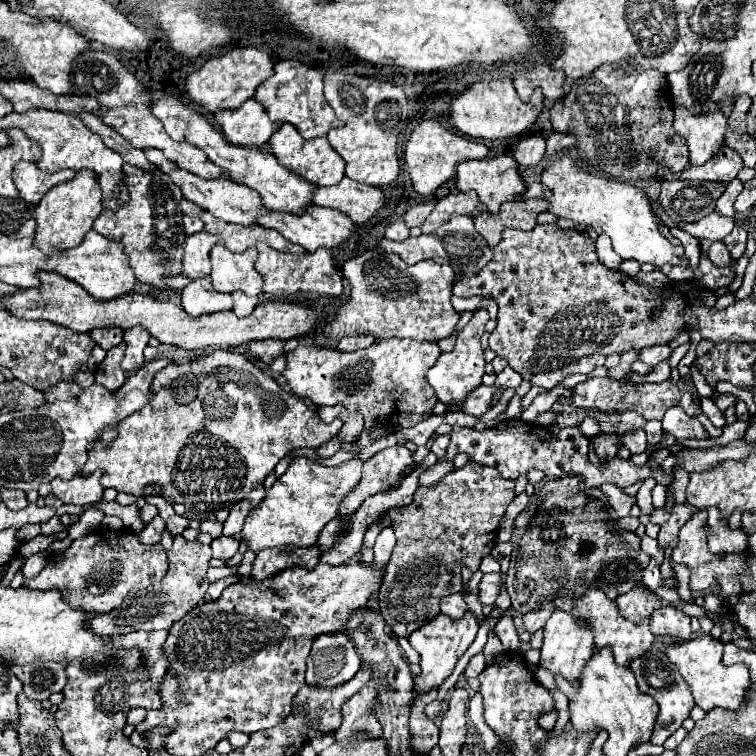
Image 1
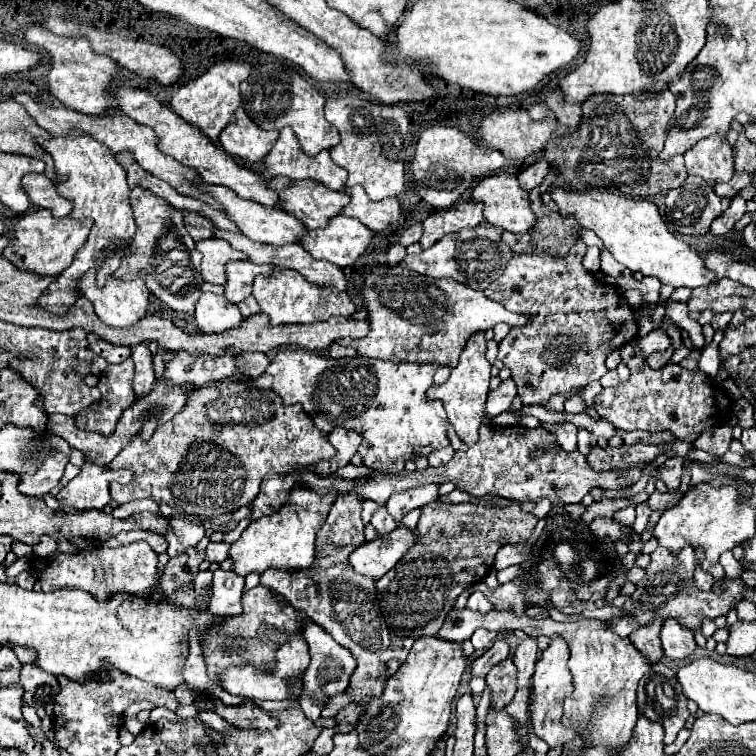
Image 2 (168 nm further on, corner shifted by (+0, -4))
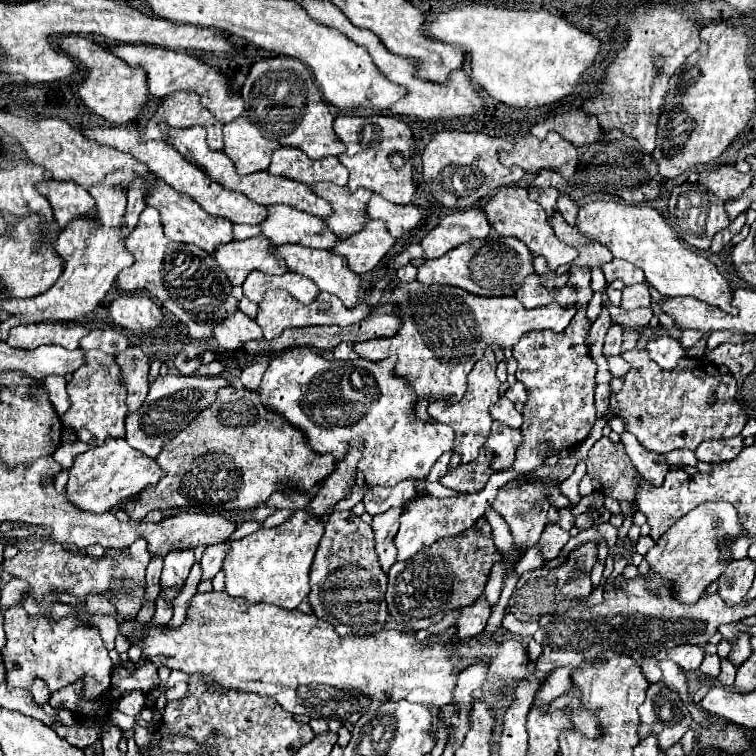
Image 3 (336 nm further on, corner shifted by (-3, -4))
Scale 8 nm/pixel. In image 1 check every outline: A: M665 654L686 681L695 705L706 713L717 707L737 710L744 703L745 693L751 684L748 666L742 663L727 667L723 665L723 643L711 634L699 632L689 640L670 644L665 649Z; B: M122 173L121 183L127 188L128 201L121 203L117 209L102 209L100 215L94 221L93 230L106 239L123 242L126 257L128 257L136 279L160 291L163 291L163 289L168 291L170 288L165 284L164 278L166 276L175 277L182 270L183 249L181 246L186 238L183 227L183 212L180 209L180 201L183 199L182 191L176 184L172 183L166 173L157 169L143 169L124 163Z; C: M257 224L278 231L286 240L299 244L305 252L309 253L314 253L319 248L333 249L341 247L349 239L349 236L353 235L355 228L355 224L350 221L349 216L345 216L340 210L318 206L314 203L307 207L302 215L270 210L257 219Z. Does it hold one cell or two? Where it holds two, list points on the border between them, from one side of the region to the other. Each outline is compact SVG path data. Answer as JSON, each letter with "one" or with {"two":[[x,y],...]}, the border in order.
{"A":"one","B":"one","C":"one"}

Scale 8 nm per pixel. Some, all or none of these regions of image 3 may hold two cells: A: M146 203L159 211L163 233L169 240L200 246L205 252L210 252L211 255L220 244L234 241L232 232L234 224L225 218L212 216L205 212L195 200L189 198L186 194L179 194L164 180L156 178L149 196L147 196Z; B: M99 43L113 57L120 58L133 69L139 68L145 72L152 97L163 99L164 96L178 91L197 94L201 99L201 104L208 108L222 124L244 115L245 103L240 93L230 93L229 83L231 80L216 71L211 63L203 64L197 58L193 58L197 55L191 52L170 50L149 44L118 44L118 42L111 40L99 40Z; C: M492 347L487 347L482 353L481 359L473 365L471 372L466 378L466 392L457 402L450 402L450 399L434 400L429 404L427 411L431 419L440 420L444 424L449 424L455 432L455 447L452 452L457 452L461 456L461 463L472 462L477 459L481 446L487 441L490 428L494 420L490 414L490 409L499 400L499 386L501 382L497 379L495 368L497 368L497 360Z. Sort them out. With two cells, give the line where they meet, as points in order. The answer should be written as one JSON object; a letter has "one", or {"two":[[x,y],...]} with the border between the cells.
{"A":"one","B":"one","C":"one"}

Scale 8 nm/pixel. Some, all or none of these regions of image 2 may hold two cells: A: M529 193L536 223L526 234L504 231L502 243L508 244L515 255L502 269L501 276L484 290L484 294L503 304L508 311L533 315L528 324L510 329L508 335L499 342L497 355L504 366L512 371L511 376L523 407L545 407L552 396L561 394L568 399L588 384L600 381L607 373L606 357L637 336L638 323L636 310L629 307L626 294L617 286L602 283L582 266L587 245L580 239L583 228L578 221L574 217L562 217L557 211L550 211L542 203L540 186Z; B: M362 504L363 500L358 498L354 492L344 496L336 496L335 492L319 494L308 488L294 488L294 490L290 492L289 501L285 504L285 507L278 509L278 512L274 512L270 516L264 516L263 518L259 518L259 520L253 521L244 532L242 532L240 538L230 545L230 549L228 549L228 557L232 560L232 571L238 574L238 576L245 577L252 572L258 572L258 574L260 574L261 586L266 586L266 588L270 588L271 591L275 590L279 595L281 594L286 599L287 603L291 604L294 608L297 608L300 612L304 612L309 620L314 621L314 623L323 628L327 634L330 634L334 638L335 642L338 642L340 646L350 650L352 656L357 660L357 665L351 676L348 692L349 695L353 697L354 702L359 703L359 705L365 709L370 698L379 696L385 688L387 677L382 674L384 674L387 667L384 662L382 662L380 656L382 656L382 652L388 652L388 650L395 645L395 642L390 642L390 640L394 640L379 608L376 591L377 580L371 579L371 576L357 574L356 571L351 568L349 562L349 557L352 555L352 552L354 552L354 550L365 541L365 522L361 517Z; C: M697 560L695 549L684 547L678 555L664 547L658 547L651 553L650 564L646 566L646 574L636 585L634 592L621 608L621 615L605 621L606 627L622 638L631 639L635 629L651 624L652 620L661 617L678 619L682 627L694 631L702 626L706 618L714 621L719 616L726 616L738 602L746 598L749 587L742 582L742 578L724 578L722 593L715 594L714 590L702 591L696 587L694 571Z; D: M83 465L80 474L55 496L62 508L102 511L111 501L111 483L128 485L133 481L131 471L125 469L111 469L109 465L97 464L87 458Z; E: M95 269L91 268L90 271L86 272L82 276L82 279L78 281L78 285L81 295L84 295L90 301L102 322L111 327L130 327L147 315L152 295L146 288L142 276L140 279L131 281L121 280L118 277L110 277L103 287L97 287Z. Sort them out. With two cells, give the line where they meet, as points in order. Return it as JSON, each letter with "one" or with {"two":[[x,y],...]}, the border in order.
{"A":{"two":[[579,238],[565,256],[558,256],[551,248],[538,252],[525,251],[515,254]]},"B":{"two":[[336,496],[315,533],[311,563],[294,570],[269,568],[260,575]]},"C":"one","D":"one","E":"one"}

